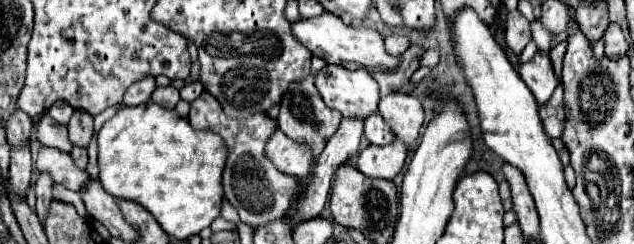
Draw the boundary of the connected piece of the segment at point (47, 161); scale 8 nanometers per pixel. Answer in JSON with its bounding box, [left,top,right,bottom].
[36,146,88,192]

